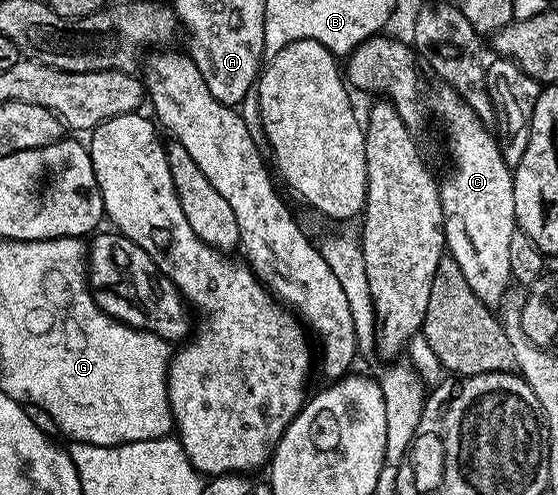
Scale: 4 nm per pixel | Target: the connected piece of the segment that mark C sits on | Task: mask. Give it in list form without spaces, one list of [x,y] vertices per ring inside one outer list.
[[[440,87],[435,96],[435,112],[443,123],[447,135],[447,152],[451,155],[451,173],[439,184],[439,197],[443,211],[443,242],[446,251],[461,266],[461,271],[473,286],[473,294],[481,298],[487,307],[495,310],[500,307],[503,297],[512,287],[513,281],[509,266],[509,240],[517,225],[515,222],[515,182],[512,169],[508,168],[499,149],[498,139],[492,129],[473,114],[473,110],[452,88]]]

